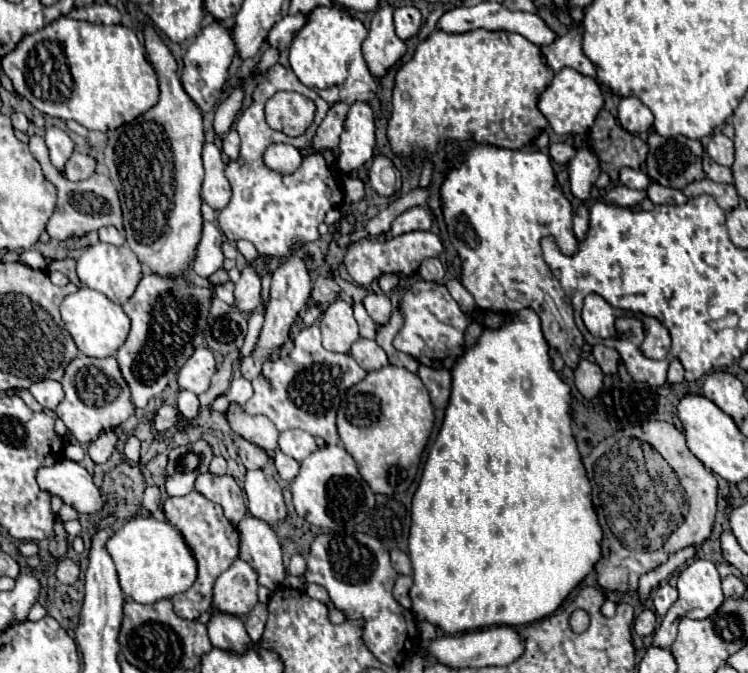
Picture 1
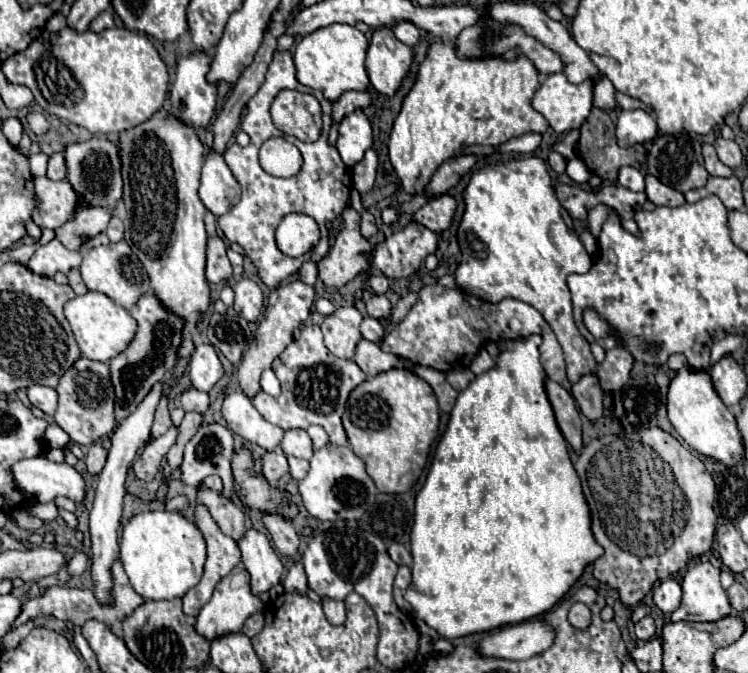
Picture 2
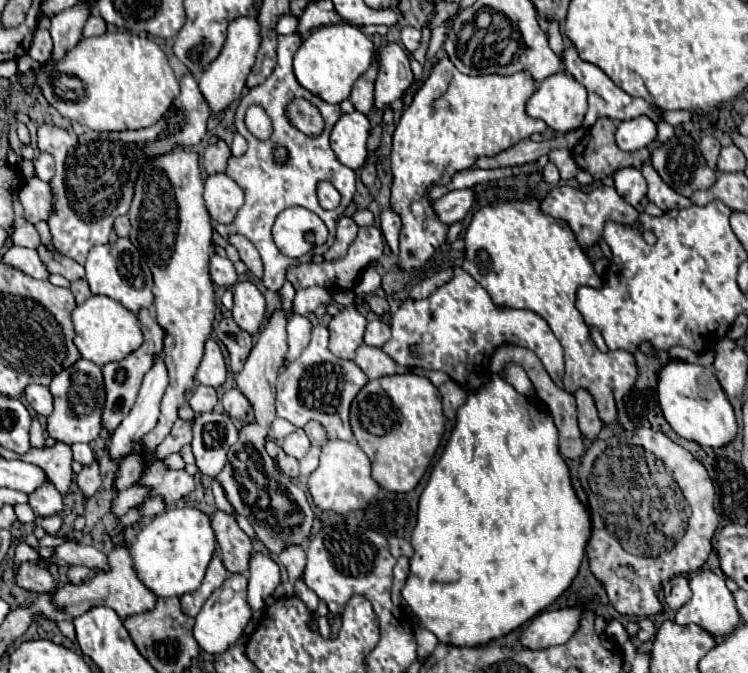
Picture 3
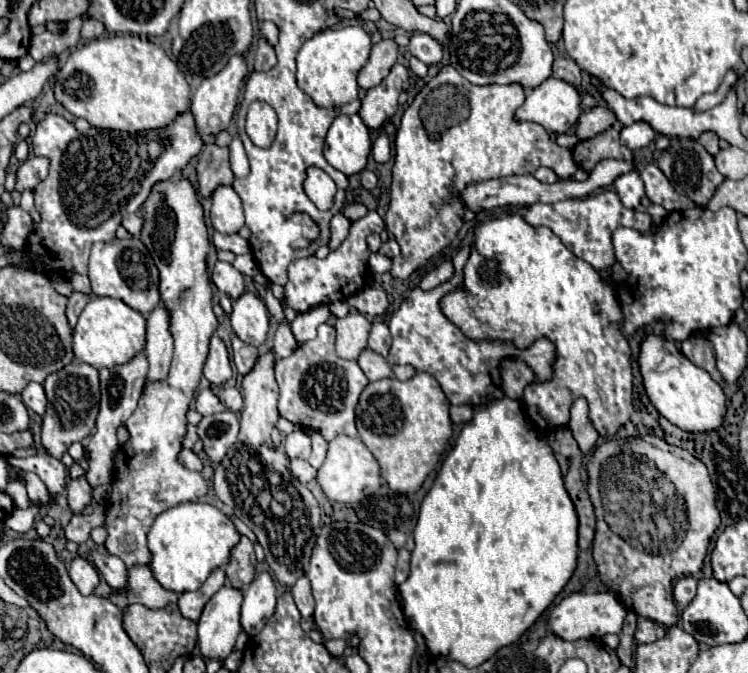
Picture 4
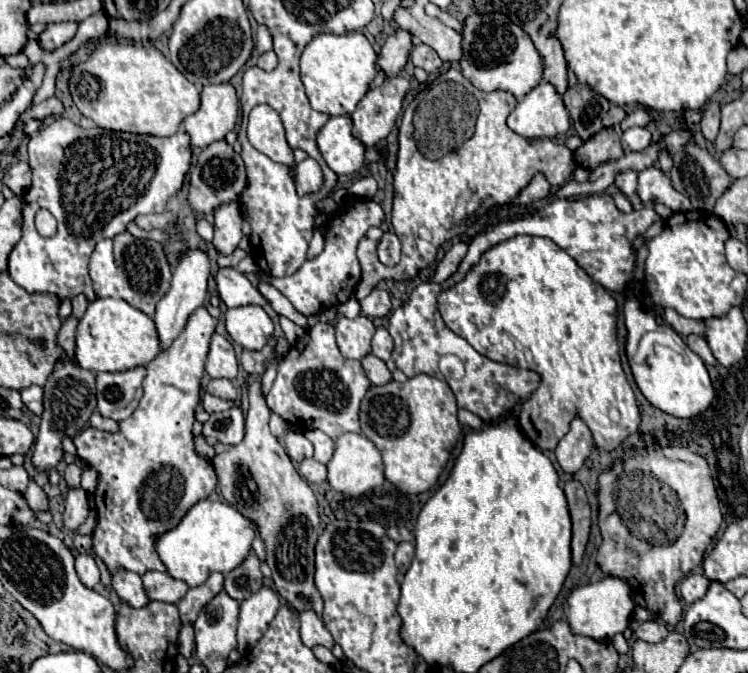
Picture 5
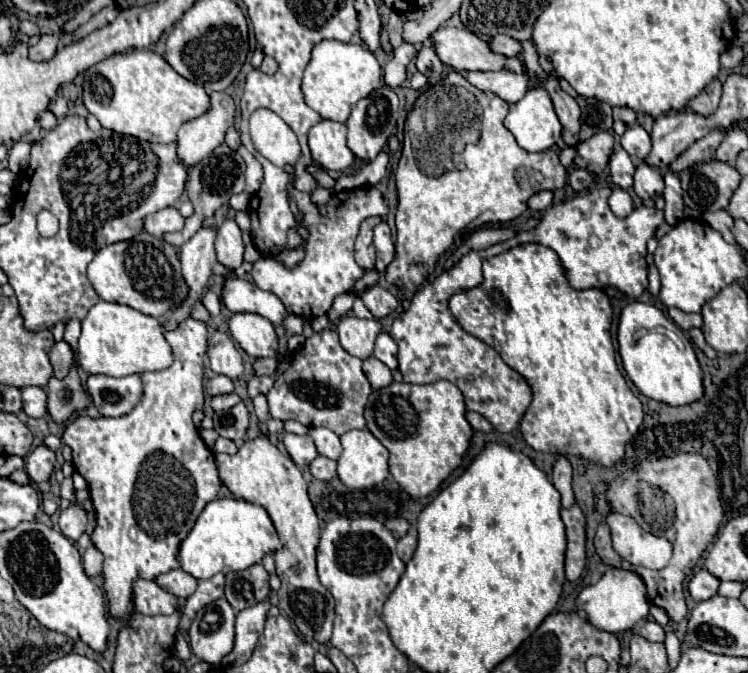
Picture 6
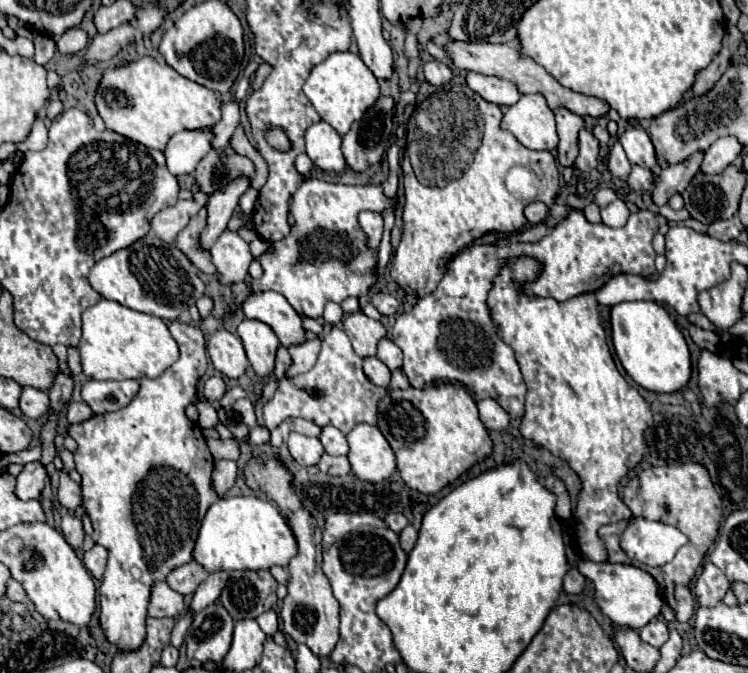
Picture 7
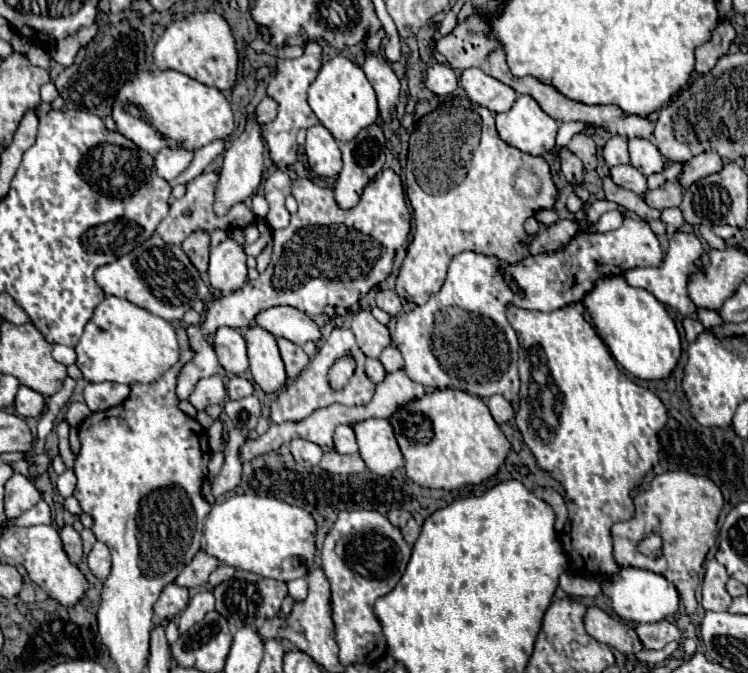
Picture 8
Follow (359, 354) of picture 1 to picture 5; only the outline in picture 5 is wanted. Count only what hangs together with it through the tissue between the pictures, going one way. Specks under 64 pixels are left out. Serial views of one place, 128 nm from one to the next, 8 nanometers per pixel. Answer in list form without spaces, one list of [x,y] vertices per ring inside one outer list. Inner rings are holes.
[[[368,354],[368,356],[364,356],[360,362],[362,362],[362,368],[364,368],[364,372],[366,372],[366,376],[368,376],[368,380],[370,380],[372,384],[378,386],[378,384],[388,384],[388,382],[392,380],[390,370],[386,368],[386,364],[384,364],[380,358]]]

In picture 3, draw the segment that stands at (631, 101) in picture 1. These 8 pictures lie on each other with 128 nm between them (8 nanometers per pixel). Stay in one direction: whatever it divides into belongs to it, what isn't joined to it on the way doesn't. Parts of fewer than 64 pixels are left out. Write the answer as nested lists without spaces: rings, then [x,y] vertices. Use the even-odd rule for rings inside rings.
[[[646,116],[626,120],[616,130],[616,144],[622,150],[632,152],[632,150],[638,150],[638,148],[652,144],[654,140],[656,140],[656,124]]]

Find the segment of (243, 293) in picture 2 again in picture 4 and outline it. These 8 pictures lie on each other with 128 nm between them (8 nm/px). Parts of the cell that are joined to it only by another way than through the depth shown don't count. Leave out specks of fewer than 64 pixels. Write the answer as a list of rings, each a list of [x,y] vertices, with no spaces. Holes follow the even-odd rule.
[[[246,292],[232,304],[234,310],[230,312],[230,324],[234,334],[246,344],[252,344],[256,348],[262,346],[266,342],[270,326],[268,308],[264,306],[264,302],[258,296]]]

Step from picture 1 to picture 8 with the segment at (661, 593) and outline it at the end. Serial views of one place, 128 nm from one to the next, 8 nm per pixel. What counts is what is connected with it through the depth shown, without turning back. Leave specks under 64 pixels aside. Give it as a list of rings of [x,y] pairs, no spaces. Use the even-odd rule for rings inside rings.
[[[710,560],[706,564],[704,584],[702,584],[702,606],[704,610],[714,612],[726,612],[732,604],[732,596],[726,592],[724,584],[728,580],[726,568],[718,560]]]

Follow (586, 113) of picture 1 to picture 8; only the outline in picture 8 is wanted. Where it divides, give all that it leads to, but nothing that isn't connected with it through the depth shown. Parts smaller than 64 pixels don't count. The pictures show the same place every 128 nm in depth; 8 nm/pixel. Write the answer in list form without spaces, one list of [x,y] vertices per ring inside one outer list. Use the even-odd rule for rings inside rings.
[[[518,96],[508,112],[496,114],[496,130],[506,144],[530,156],[548,158],[554,148],[558,124],[532,96]]]

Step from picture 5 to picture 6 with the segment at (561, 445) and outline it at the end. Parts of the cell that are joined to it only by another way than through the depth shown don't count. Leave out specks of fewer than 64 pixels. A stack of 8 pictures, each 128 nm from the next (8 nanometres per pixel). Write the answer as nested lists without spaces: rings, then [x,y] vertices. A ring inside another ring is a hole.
[[[562,456],[552,470],[552,484],[562,494],[562,508],[570,508],[574,504],[570,482],[572,482],[572,468],[570,468],[570,462]]]

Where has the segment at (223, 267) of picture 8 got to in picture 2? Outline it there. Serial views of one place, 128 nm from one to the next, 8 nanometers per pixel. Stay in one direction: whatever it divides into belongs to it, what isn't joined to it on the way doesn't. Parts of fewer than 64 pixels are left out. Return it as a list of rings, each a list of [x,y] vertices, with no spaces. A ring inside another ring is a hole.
[[[208,152],[202,166],[200,200],[214,214],[222,216],[240,202],[240,184],[220,154]]]

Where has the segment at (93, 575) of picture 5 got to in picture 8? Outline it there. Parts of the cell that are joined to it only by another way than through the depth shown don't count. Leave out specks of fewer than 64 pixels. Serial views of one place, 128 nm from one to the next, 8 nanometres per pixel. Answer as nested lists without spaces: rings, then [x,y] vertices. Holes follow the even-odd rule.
[[[96,542],[92,552],[88,554],[88,566],[90,566],[90,572],[100,578],[100,580],[106,580],[108,578],[108,572],[110,572],[110,566],[112,566],[112,560],[110,560],[110,552],[108,552],[108,546],[104,542]]]

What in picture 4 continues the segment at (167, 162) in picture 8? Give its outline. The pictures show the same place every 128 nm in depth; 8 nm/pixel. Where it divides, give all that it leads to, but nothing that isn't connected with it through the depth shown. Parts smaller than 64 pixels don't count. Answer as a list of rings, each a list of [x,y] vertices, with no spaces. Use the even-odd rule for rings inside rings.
[[[232,56],[228,66],[222,72],[218,72],[212,78],[202,80],[202,84],[196,90],[196,94],[192,96],[192,104],[190,104],[190,112],[194,116],[198,132],[202,136],[206,136],[206,134],[216,136],[218,132],[222,132],[222,130],[226,130],[230,126],[230,120],[232,120],[236,104],[238,104],[238,92],[240,92],[240,86],[244,82],[246,74],[248,74],[248,70],[246,70],[244,56]]]

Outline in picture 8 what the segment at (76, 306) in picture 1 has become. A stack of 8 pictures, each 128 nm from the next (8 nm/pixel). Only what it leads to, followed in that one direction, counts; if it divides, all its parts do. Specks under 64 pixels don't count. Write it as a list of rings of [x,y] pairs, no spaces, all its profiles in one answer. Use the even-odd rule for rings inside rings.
[[[106,296],[94,308],[90,322],[84,328],[84,336],[80,336],[76,344],[76,366],[88,382],[120,382],[120,384],[152,384],[168,372],[180,360],[180,344],[176,338],[174,326],[116,296]]]

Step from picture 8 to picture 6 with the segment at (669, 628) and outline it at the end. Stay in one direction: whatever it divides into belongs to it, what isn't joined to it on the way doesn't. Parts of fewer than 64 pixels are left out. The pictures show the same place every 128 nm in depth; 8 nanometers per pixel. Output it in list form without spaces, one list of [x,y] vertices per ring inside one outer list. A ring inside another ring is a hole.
[[[652,618],[646,620],[646,622],[642,622],[636,632],[640,636],[644,636],[646,640],[650,640],[650,642],[664,642],[664,628],[658,622],[654,622]]]

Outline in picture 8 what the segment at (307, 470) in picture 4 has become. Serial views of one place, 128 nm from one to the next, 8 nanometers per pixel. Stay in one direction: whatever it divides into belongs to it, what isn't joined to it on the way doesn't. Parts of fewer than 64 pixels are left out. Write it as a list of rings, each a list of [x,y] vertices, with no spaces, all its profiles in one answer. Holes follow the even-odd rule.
[[[336,450],[326,452],[320,466],[332,474],[356,474],[356,472],[366,470],[366,464],[364,464],[364,460],[360,460],[358,454],[344,456],[344,454],[338,454]]]

